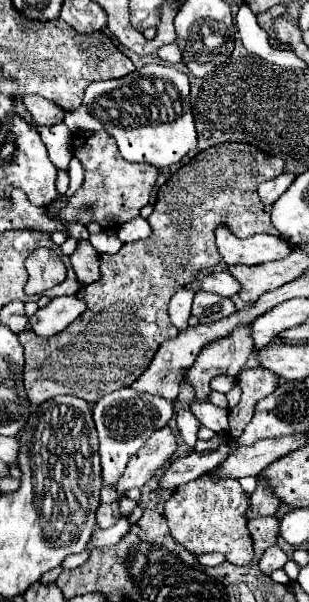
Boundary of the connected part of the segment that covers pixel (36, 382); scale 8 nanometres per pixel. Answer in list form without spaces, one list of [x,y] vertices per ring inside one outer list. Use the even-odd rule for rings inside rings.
[[[223,142],[213,148],[201,150],[195,158],[183,164],[157,192],[153,214],[147,218],[153,236],[123,244],[113,256],[101,254],[99,268],[101,278],[81,288],[81,298],[87,300],[87,310],[73,320],[63,332],[47,340],[37,340],[35,332],[25,330],[19,334],[19,342],[25,348],[25,390],[33,404],[41,404],[57,394],[71,394],[95,404],[105,394],[131,386],[149,366],[161,342],[177,336],[177,328],[167,314],[169,298],[183,286],[191,284],[199,270],[215,266],[221,256],[215,246],[215,228],[227,224],[237,238],[247,238],[259,232],[275,234],[269,214],[263,212],[257,186],[265,180],[279,176],[285,170],[285,162],[279,156],[263,152],[259,146],[247,142]]]

